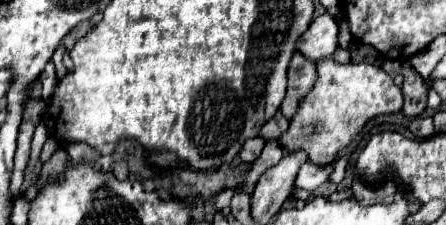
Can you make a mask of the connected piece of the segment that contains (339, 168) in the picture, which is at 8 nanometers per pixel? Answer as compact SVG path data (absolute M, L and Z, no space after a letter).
M339 158L339 160L333 164L333 174L329 176L329 182L341 184L343 178L345 178L345 168L347 168L347 158Z

